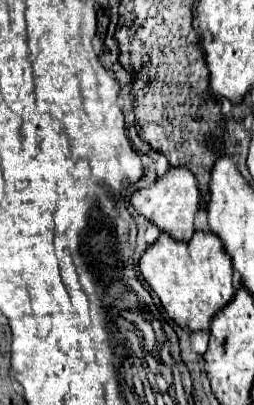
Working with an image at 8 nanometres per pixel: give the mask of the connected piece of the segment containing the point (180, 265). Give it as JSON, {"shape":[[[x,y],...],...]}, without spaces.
{"shape":[[[194,231],[190,241],[178,241],[168,233],[160,233],[156,243],[142,253],[138,269],[152,291],[160,297],[168,317],[190,333],[208,329],[210,319],[234,295],[232,257],[212,231]]]}

